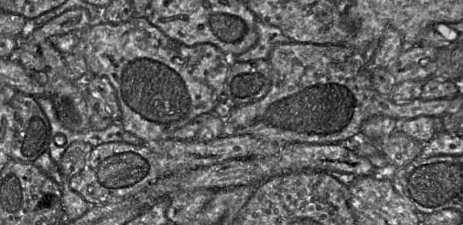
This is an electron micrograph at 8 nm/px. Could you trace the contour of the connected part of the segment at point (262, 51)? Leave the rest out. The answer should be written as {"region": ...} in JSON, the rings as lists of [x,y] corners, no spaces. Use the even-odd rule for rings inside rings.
{"region":[[[258,19],[255,20],[255,32],[257,34],[256,43],[244,53],[232,58],[231,61],[248,62],[258,59],[268,60],[275,45],[292,42],[279,28],[268,25]]]}

